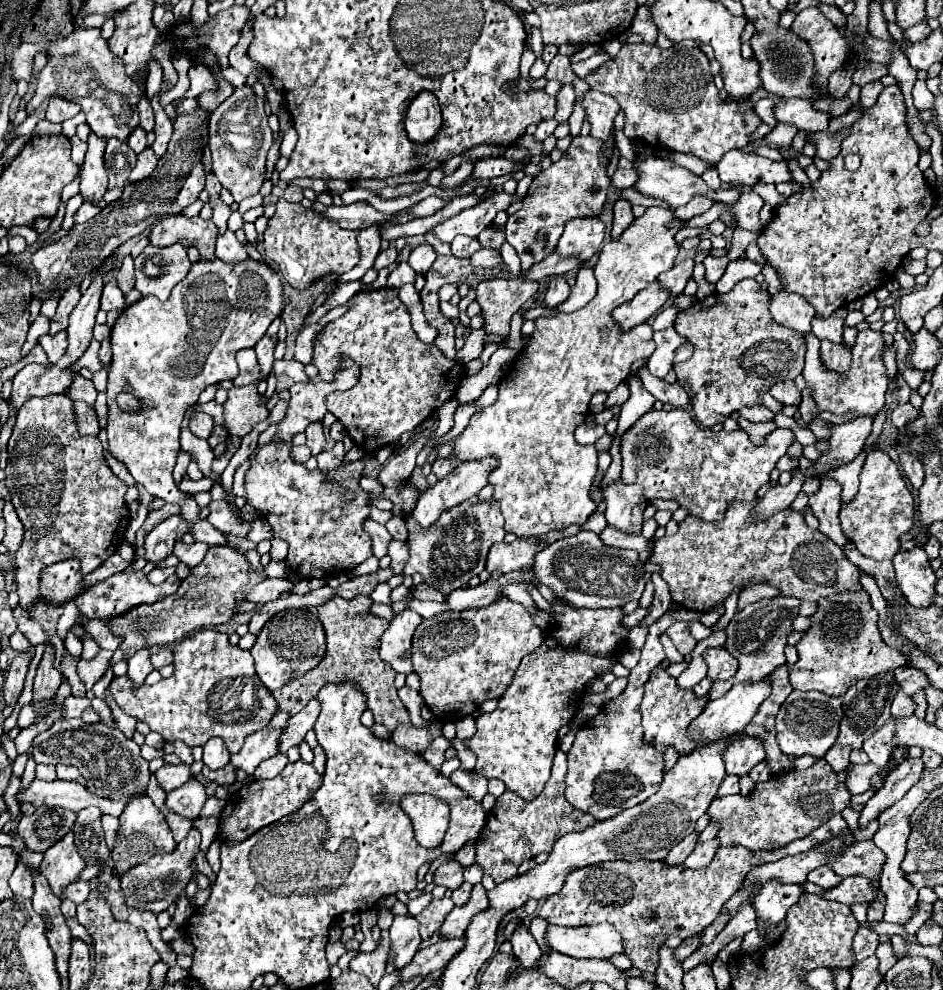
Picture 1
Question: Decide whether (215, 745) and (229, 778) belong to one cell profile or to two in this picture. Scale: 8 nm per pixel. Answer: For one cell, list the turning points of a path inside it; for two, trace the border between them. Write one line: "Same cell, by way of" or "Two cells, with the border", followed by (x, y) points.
Two cells, with the border (205, 765), (208, 766), (208, 769), (215, 771), (223, 769), (225, 766), (227, 766), (227, 764), (230, 763)

